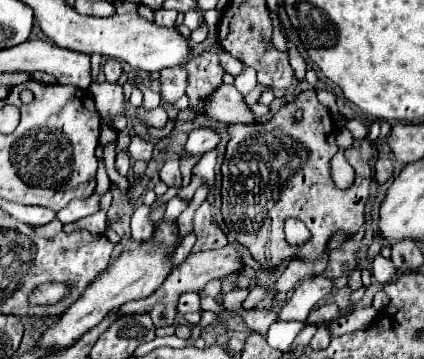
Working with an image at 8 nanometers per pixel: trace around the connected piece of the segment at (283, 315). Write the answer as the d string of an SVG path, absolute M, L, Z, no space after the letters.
M322 275L306 279L278 311L278 321L292 321L292 319L306 321L314 305L320 299L324 299L326 293L330 293L330 289L332 289L332 281Z

